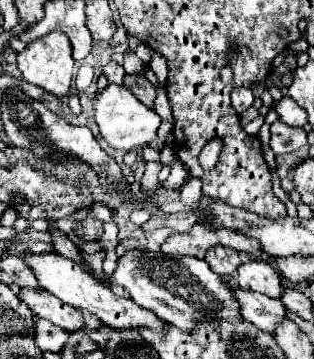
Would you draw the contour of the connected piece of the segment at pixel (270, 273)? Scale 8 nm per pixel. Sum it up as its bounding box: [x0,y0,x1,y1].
[239,260,281,298]

